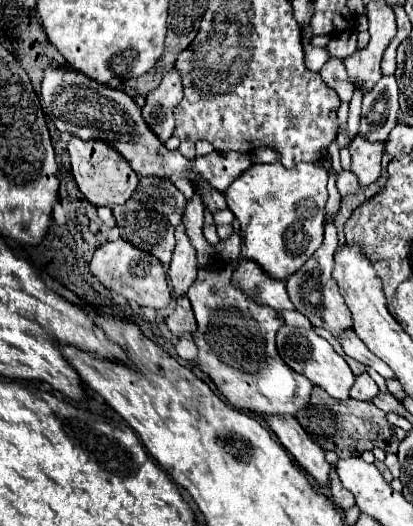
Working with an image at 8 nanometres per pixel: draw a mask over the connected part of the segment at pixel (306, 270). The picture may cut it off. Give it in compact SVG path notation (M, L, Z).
M325 219L325 239L323 239L323 245L319 247L319 251L315 255L311 255L305 265L295 271L285 283L287 283L287 291L289 291L289 297L293 303L301 301L301 305L305 303L305 315L309 317L309 321L315 325L315 327L323 327L331 333L339 333L347 327L353 325L351 321L351 313L349 313L349 307L345 305L341 293L339 293L339 285L337 281L333 279L333 255L335 255L335 249L337 249L337 229L335 229L335 223L333 219Z

